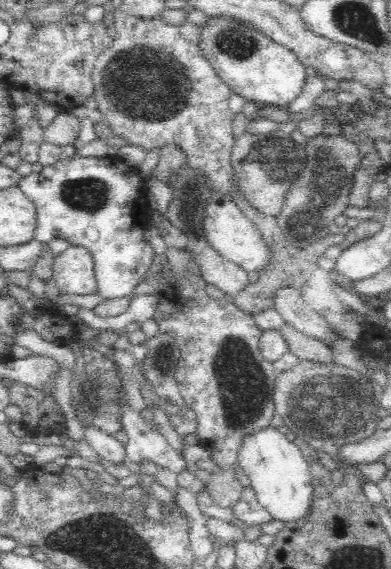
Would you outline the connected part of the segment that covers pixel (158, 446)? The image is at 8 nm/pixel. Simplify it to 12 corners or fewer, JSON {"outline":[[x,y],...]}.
{"outline":[[124,407],[124,446],[133,463],[149,461],[175,475],[181,453]]}

